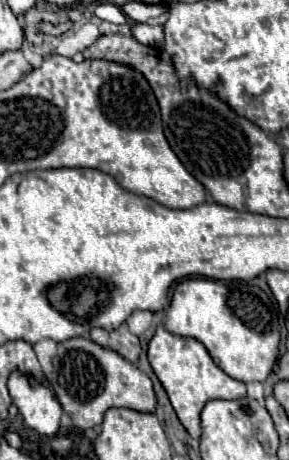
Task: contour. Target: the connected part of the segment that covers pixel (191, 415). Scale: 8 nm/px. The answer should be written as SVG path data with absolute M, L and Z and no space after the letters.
M157 326L157 332L153 334L151 342L149 342L149 350L147 350L147 358L149 364L155 372L155 376L159 378L159 382L163 384L171 406L177 412L179 422L187 428L187 432L191 434L191 438L199 440L201 436L201 424L199 424L199 414L205 406L205 402L221 398L221 400L237 400L243 398L245 392L245 384L239 380L229 378L209 356L207 348L193 340L193 338L181 338L181 336L173 336L169 334L163 326Z

